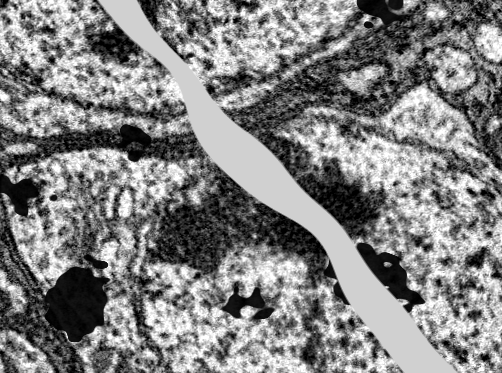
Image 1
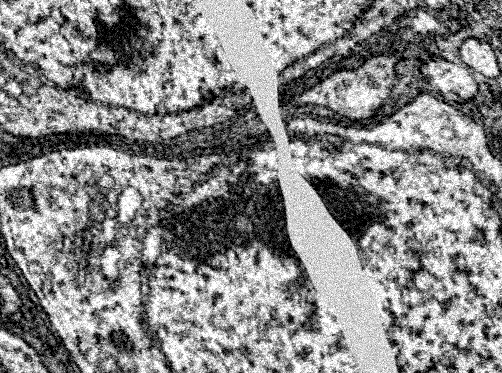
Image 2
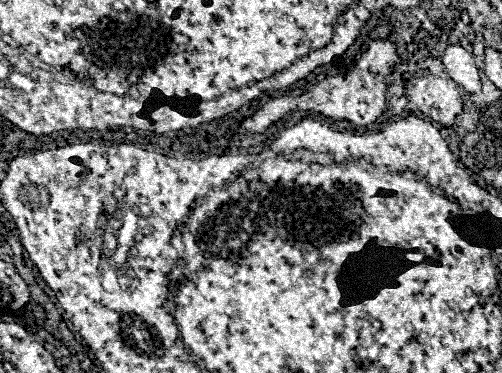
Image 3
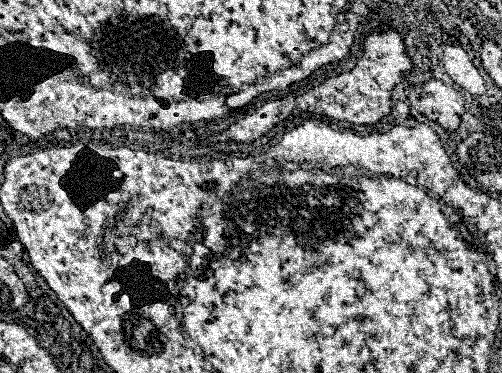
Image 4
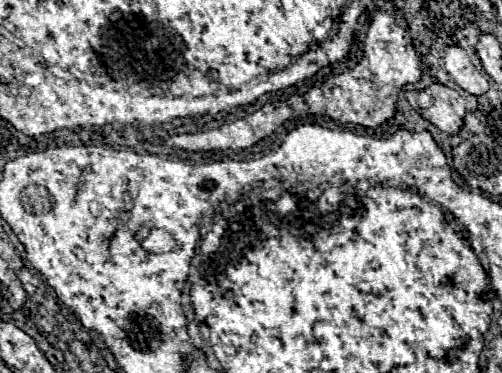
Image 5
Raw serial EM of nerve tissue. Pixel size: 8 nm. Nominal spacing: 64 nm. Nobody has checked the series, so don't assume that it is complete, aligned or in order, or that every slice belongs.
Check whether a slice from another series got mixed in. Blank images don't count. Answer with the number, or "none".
none

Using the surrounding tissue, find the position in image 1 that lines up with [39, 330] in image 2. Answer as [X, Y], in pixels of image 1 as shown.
[44, 330]

